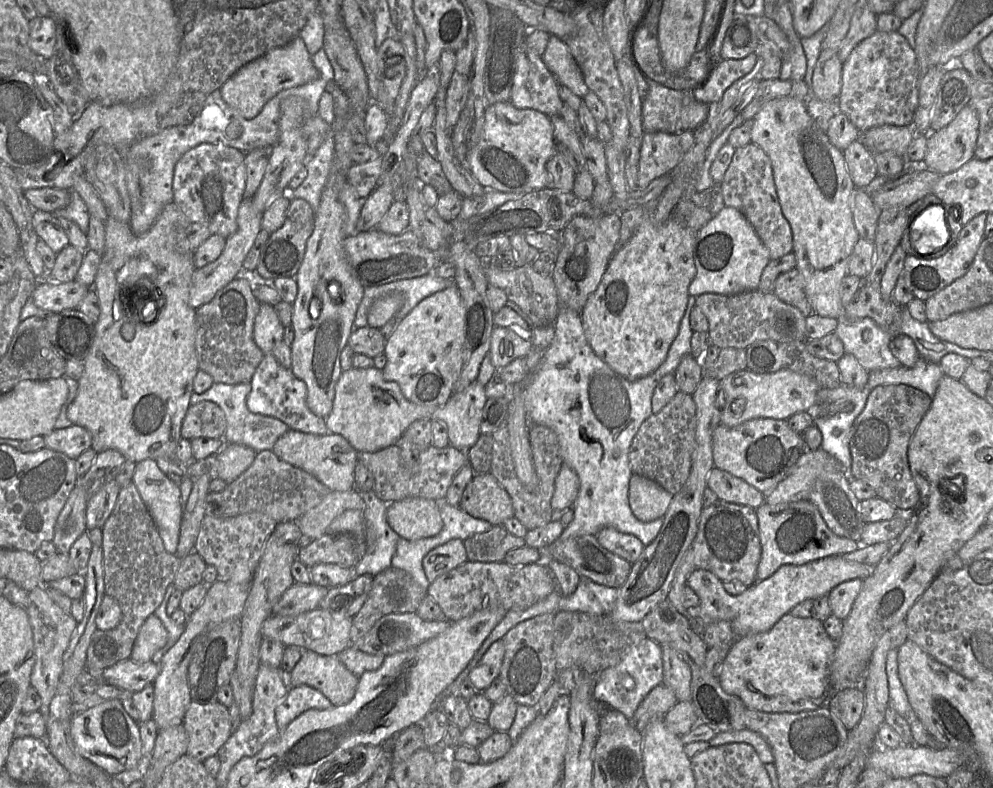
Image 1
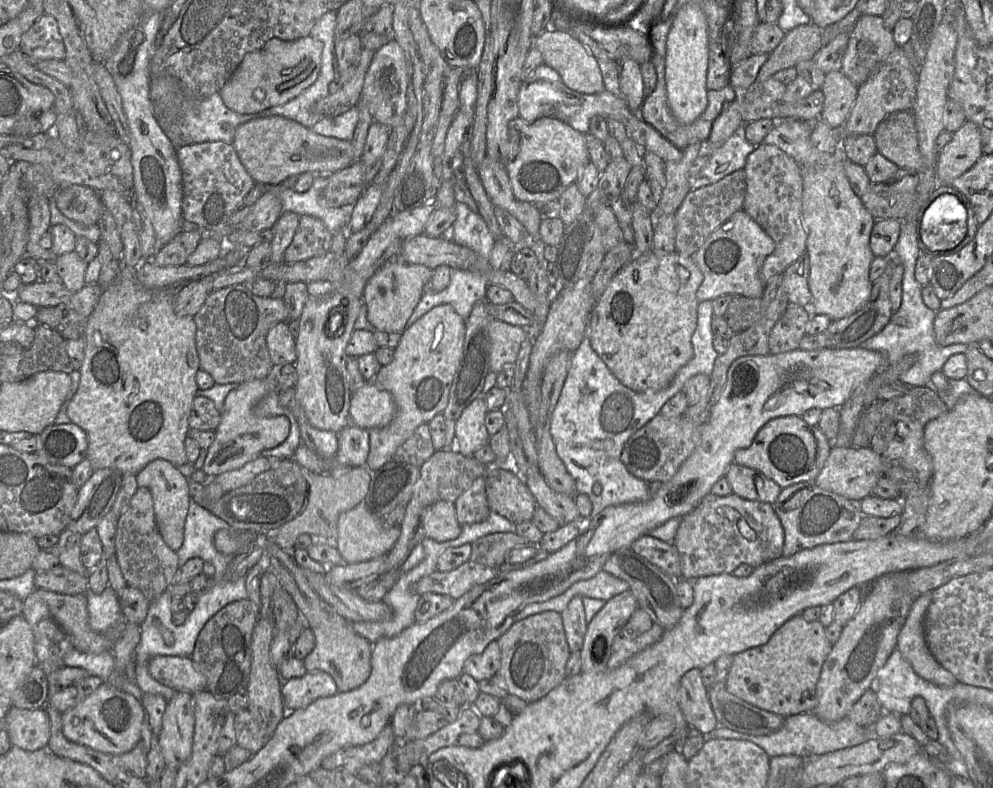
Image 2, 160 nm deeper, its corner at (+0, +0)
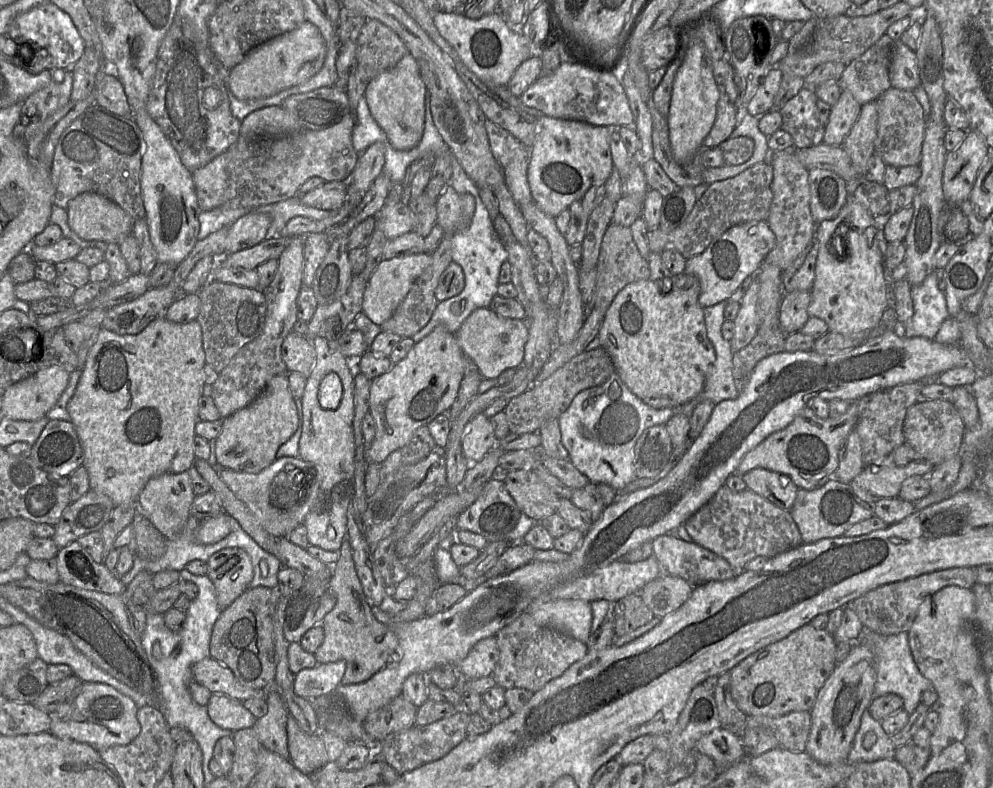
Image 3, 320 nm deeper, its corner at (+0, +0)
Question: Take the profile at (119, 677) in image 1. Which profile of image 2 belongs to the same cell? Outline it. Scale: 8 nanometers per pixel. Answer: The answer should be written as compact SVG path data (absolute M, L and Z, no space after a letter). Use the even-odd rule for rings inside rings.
M156 656L149 661L148 672L154 680L176 691L189 692L193 695L206 689L206 677L195 668L190 656Z

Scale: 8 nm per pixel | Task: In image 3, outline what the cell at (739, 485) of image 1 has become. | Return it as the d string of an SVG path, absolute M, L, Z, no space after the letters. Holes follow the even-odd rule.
M755 468L741 477L748 490L764 497L783 510L791 510L799 488L788 476L763 468Z

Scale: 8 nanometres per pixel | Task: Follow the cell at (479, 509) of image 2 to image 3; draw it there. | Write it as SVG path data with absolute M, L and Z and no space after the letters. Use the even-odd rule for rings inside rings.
M500 476L492 477L483 486L479 497L467 509L457 516L456 529L467 530L482 535L488 542L506 541L510 544L521 543L523 538L507 540L507 536L515 529L521 515L514 499L508 492Z

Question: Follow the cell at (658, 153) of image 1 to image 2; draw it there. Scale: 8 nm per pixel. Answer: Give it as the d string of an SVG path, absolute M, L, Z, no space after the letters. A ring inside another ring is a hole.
M691 144L682 149L683 157L680 161L664 161L666 185L663 187L660 201L650 213L651 221L668 214L675 214L681 206L691 186L697 178L691 178L689 168L698 156L700 144Z

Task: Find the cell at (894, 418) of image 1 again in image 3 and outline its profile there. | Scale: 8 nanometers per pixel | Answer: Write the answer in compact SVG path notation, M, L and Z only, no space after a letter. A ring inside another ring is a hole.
M922 400L912 405L903 424L905 443L937 466L963 452L966 425L957 408L950 401Z

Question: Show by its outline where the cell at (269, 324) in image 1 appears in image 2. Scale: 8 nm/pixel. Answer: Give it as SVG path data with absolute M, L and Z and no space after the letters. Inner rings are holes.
M279 322L268 331L266 344L276 369L286 364L295 364L297 359L296 343L287 322Z

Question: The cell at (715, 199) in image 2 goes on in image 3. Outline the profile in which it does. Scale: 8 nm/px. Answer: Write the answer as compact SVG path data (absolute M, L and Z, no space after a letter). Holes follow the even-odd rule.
M762 162L732 178L709 184L680 226L664 231L661 228L648 229L647 240L651 252L661 254L664 250L675 249L688 260L703 253L715 239L731 227L751 221L766 221L773 199L772 180L772 166L768 162Z

